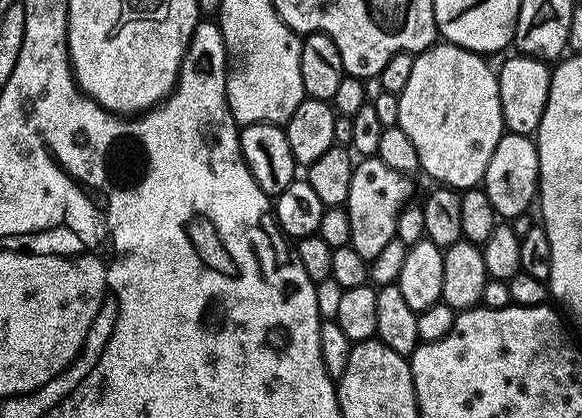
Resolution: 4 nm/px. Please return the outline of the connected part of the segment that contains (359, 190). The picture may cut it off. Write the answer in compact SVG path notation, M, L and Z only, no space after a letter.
M367 158L358 161L353 168L353 179L351 180L351 192L349 193L349 238L353 250L363 256L363 260L372 264L391 244L393 238L398 237L397 225L401 222L401 213L405 205L413 198L412 177L395 172L387 168L380 158Z

